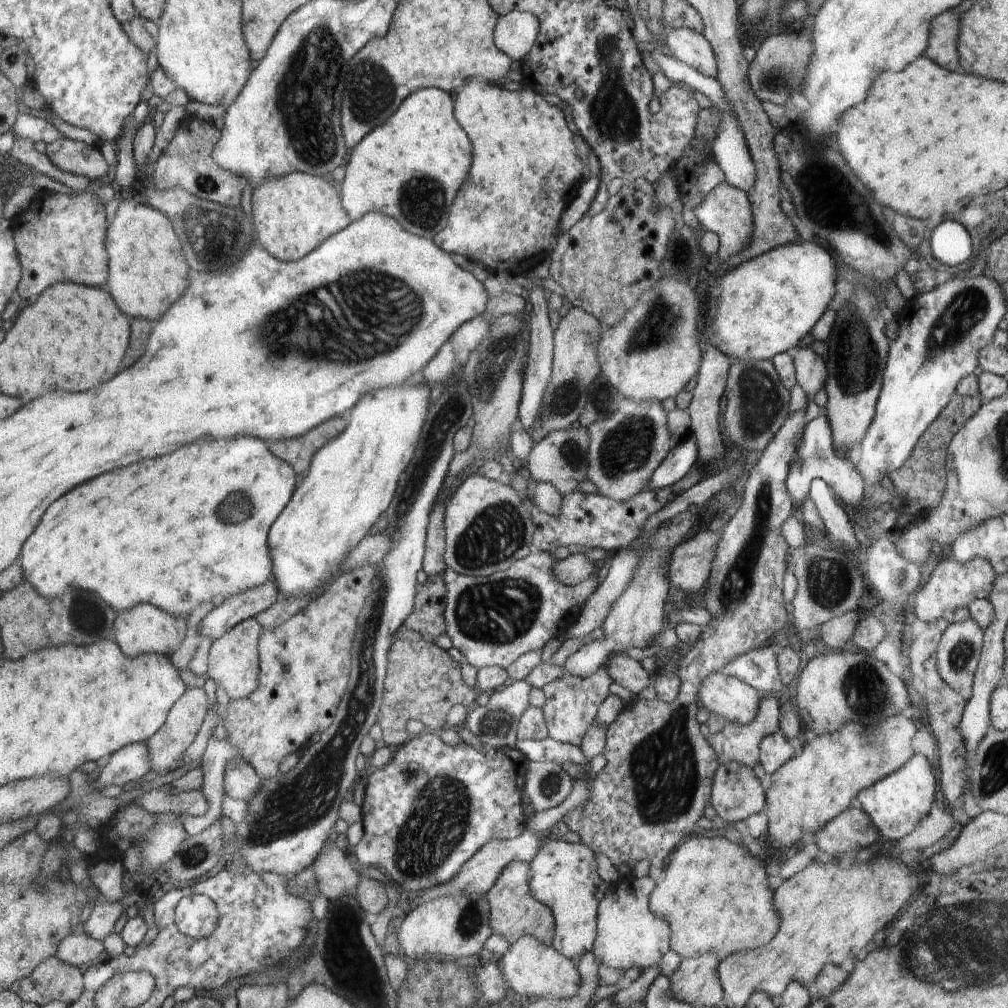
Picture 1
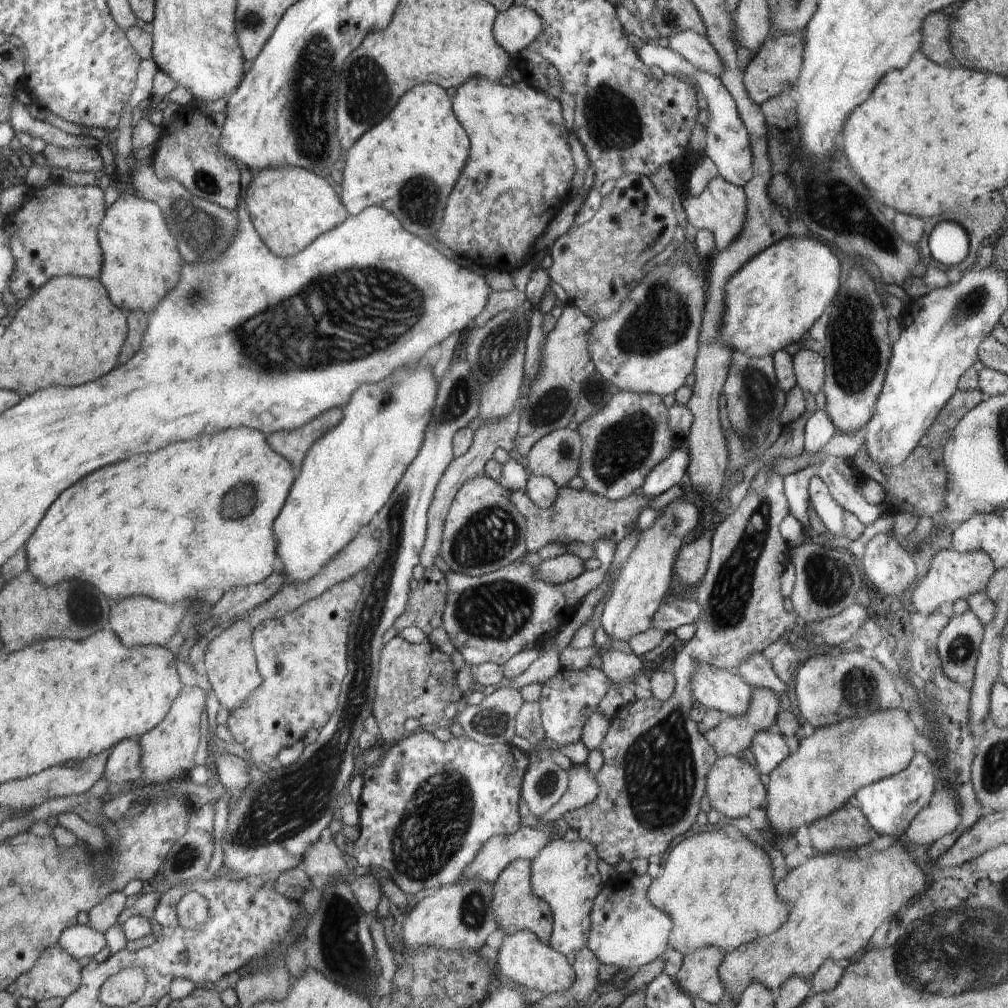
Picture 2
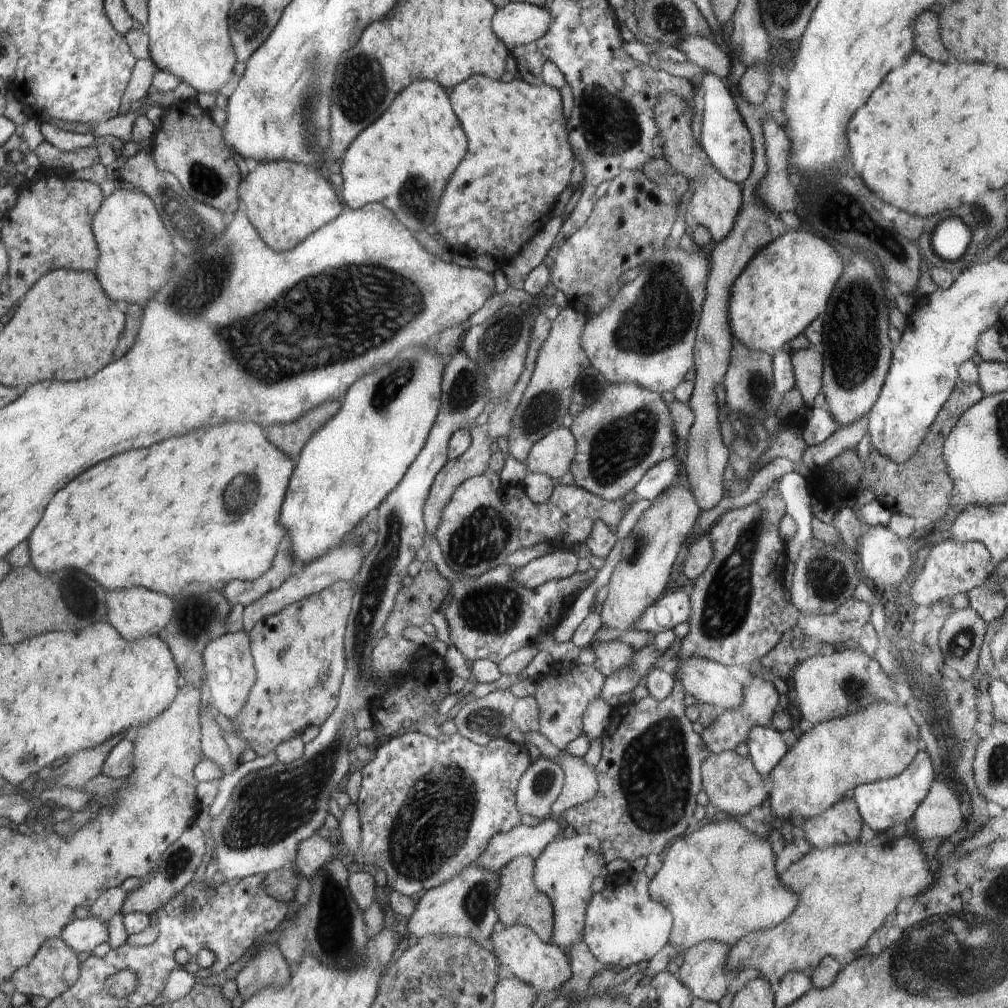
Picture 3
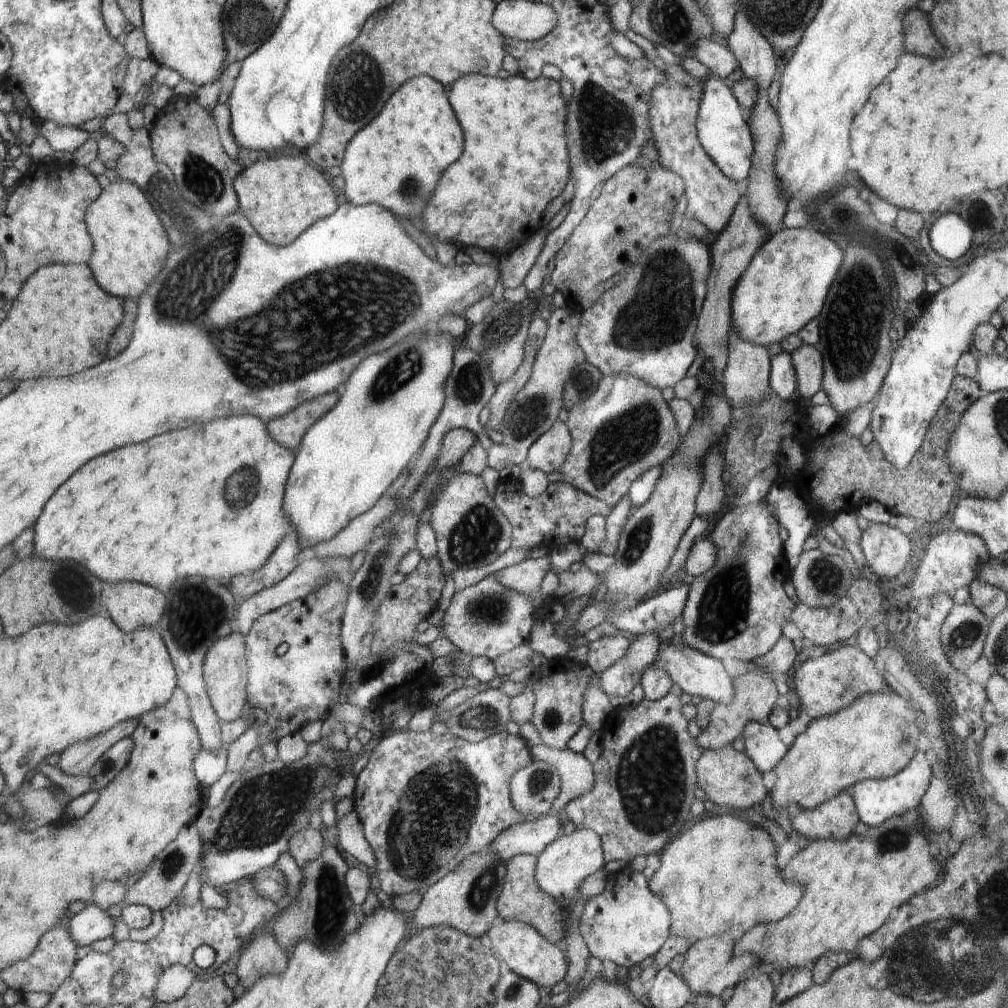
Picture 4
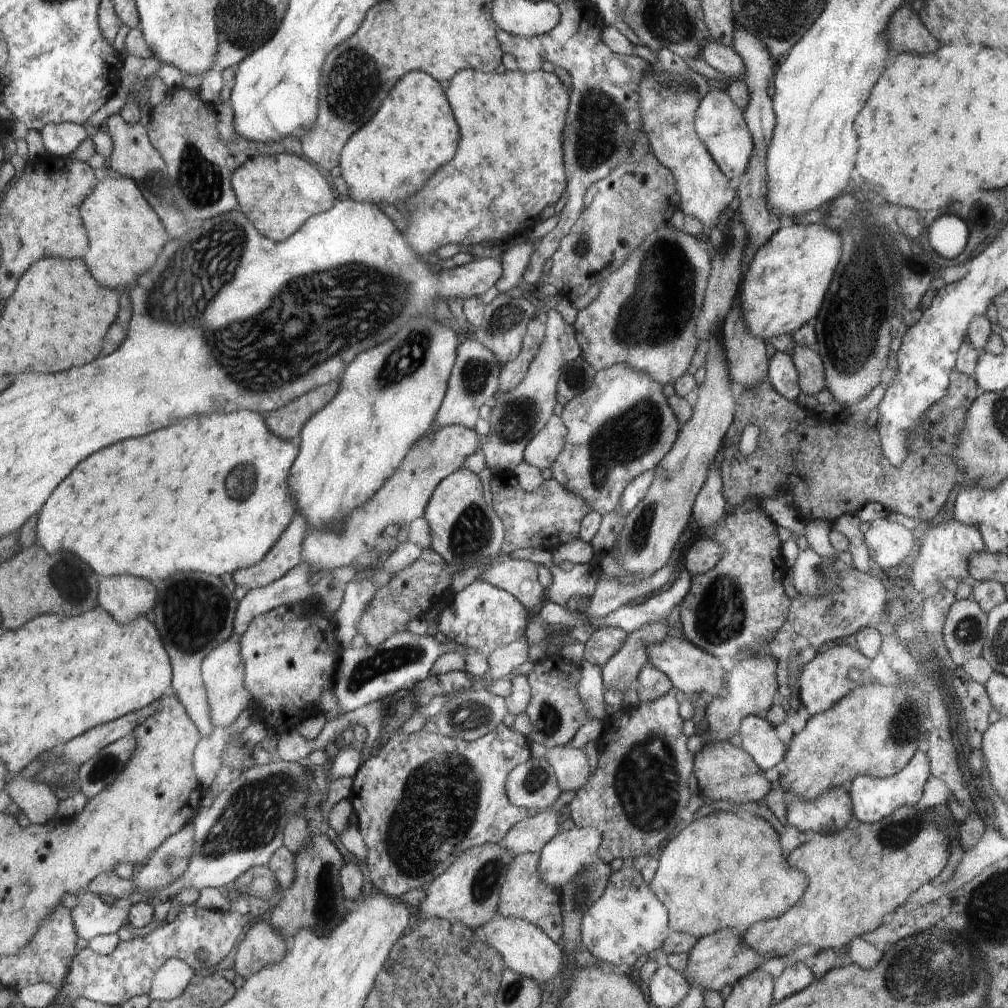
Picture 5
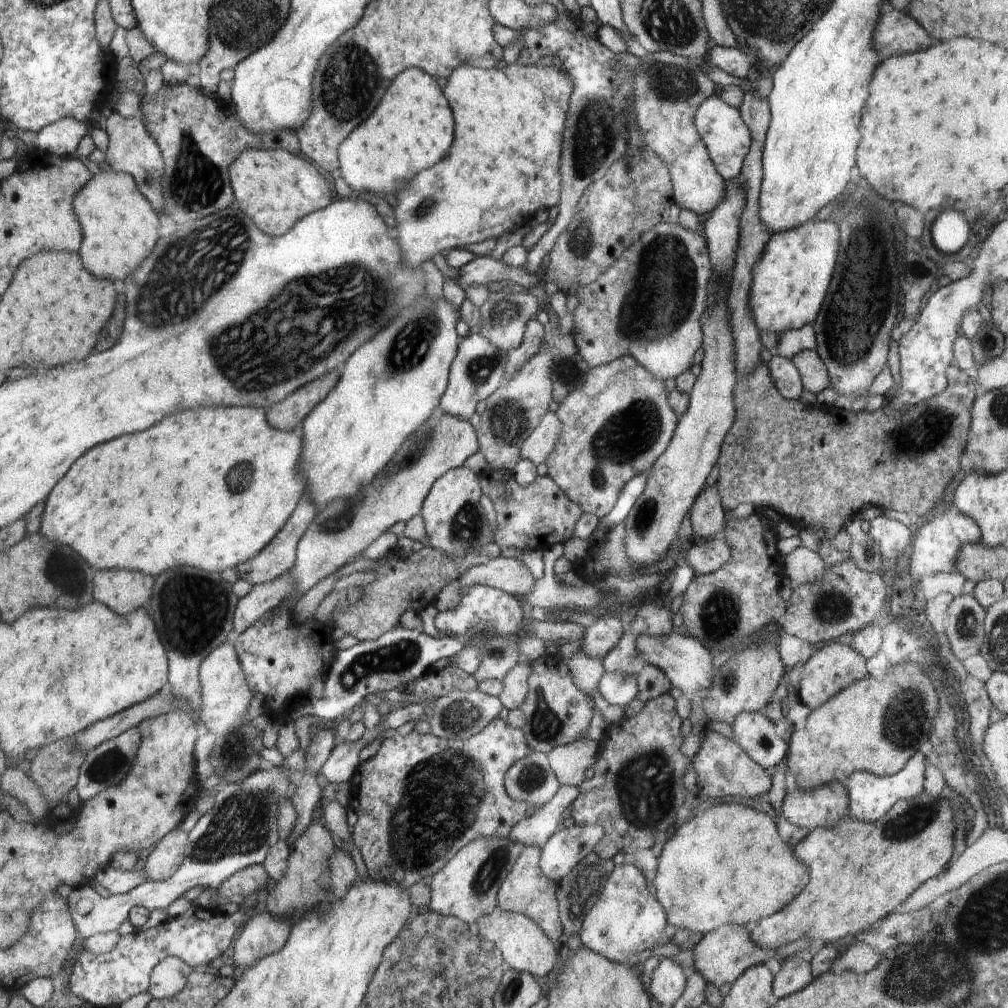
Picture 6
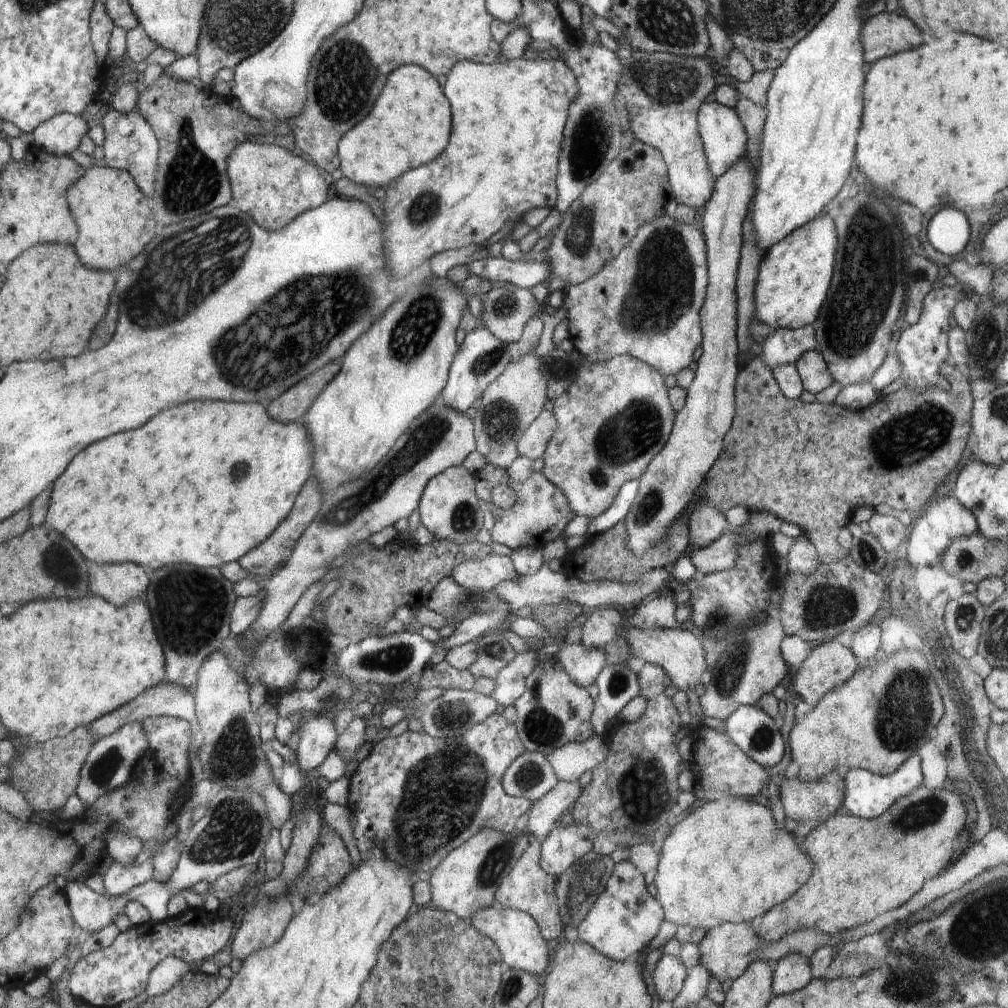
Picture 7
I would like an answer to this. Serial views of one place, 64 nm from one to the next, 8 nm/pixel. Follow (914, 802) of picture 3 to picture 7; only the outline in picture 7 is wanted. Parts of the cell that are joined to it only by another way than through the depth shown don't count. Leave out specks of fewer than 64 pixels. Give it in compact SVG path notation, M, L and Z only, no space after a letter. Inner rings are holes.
M913 754L896 773L889 775L875 775L869 770L853 768L843 772L846 786L845 804L843 810L858 818L874 820L896 804L898 800L913 793L922 784L922 772L920 772L920 756Z

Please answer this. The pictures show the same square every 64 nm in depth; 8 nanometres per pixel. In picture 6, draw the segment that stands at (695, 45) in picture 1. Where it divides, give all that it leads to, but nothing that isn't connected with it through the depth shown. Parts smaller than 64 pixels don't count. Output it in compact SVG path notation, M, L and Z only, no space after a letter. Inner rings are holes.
M715 45L710 50L710 58L706 62L737 78L746 78L748 72L754 66L749 56L744 54L737 46L722 47Z

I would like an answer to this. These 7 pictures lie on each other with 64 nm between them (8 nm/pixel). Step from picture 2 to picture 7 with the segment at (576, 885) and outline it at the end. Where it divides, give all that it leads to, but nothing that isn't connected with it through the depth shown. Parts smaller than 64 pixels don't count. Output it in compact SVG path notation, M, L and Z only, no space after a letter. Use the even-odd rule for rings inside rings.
M554 826L541 843L541 866L557 878L578 858L593 850L597 831L592 826Z

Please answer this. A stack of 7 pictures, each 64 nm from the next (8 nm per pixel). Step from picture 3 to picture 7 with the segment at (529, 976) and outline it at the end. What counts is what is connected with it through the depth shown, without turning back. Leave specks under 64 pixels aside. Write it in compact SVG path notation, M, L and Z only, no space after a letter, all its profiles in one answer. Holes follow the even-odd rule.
M495 902L488 908L478 910L470 919L471 924L478 927L482 934L488 938L493 938L494 942L501 947L502 962L506 963L511 969L523 970L539 976L540 972L546 970L548 962L550 962L550 950L546 946L546 942L540 936L541 928L536 926L534 917L526 914L518 909L511 909Z

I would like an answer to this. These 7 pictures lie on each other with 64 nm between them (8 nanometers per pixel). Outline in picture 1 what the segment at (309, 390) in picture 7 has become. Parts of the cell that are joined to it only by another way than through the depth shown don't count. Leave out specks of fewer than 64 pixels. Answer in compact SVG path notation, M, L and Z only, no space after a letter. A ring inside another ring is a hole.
M334 418L333 421L325 422L324 425L318 426L317 429L310 430L302 438L294 440L270 440L267 445L274 456L286 462L294 471L297 472L298 478L304 478L309 473L310 465L313 462L314 454L326 446L326 442L334 440L338 434L344 432L344 424L348 418Z

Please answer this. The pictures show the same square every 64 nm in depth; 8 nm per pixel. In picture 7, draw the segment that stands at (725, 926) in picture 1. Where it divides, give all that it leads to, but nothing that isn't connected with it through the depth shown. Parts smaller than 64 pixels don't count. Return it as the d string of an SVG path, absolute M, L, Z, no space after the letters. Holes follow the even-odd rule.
M732 795L716 798L712 801L706 801L700 808L695 808L685 816L685 818L673 824L673 830L668 834L662 846L662 852L657 866L657 873L655 876L655 888L658 902L665 907L666 921L672 922L677 926L692 926L692 928L713 929L724 923L743 923L751 922L756 916L762 916L776 908L781 902L788 901L790 897L801 889L809 878L812 876L814 863L812 858L806 854L804 846L794 838L792 832L781 828L780 824L773 818L773 811L767 806L750 802L747 798L735 797Z

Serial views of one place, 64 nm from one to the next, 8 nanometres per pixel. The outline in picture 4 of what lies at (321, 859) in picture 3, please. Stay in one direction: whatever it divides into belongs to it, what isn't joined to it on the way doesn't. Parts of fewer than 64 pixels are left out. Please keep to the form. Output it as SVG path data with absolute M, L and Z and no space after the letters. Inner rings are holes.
M316 825L308 826L306 830L300 830L290 838L289 853L300 868L304 868L308 862L316 860L320 852L324 850L327 841L322 838Z

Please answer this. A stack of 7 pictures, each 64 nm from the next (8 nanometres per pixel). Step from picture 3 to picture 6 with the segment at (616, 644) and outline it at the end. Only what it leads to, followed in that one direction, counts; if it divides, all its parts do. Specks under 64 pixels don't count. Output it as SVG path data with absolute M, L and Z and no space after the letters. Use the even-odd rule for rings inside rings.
M613 613L601 617L598 615L598 620L584 630L584 640L582 640L584 654L603 661L606 654L622 638L623 627L623 622L620 622L620 618Z

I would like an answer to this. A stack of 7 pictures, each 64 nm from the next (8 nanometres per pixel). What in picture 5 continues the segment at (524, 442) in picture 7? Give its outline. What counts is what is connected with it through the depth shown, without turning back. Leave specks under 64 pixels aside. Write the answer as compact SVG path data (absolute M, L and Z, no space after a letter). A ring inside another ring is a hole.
M553 415L546 422L545 428L529 442L529 446L525 449L524 461L530 466L538 467L541 471L551 468L561 456L568 440L569 432L565 421L558 415Z

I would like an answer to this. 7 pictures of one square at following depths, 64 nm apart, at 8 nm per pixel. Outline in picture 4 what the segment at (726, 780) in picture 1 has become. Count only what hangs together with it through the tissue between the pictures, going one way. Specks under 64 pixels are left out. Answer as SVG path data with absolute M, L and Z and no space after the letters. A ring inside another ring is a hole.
M733 746L722 750L706 749L701 760L697 762L698 786L706 796L718 806L728 806L734 810L746 810L760 804L768 796L768 788L762 782L762 774L756 763L745 752L738 752Z

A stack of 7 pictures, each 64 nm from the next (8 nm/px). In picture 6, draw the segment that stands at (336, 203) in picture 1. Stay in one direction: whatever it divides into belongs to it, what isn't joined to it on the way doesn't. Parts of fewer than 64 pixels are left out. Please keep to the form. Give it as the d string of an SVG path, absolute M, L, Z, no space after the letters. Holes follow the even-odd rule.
M282 149L246 150L246 154L242 154L242 158L238 158L234 164L234 170L231 169L231 178L240 206L246 210L246 214L250 214L250 218L254 218L254 222L258 222L258 226L262 226L262 230L266 230L266 234L284 236L302 218L330 205L330 188L324 176L308 160L304 160L304 156L288 154Z

